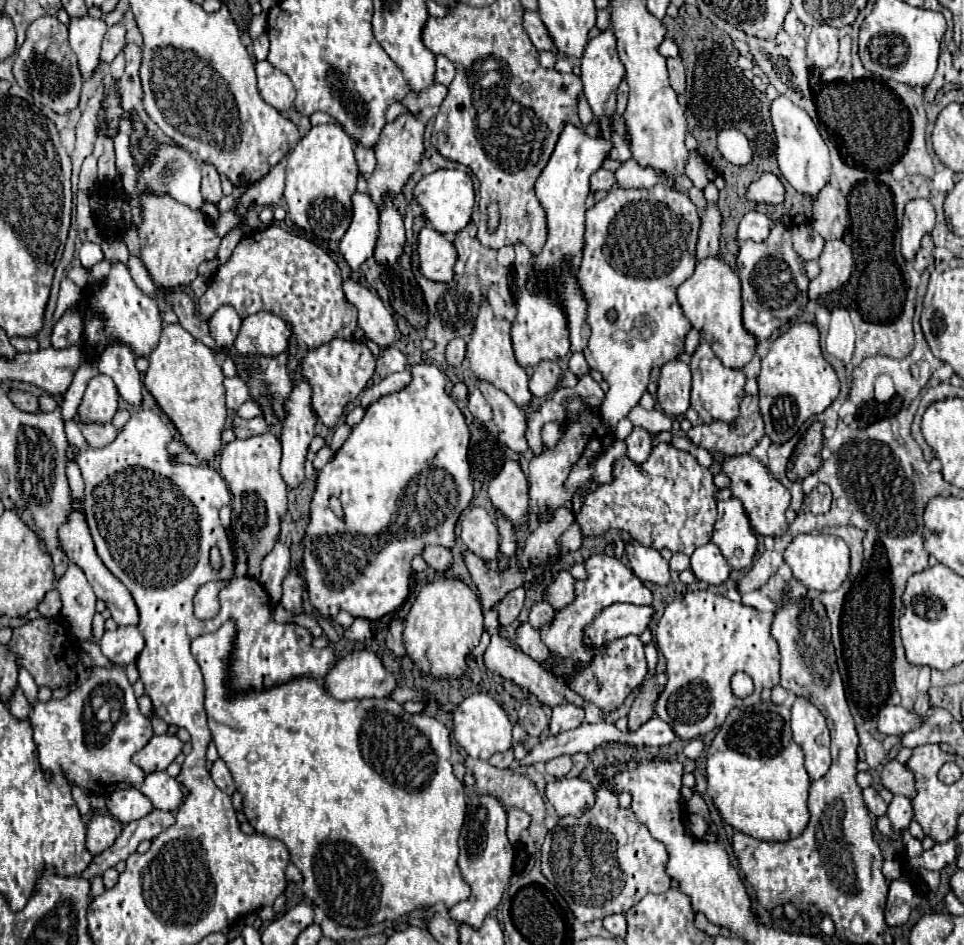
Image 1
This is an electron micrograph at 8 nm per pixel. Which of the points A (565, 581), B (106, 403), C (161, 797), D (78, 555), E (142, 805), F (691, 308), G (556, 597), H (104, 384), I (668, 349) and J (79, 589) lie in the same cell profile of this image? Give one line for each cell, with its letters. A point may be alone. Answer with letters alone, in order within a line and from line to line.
A G
B H
C
D
E
F
I
J

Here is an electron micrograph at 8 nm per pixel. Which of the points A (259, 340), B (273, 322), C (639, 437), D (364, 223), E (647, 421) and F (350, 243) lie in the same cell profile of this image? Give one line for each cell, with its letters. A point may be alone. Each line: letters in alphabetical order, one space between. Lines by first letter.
A B
C
D F
E

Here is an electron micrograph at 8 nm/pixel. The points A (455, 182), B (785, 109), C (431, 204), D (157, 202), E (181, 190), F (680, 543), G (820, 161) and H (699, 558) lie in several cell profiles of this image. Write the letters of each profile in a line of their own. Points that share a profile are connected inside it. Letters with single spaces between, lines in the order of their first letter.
A C
B G
D
E
F
H

